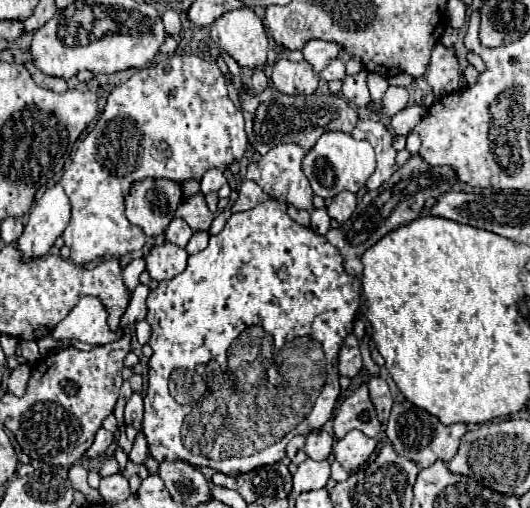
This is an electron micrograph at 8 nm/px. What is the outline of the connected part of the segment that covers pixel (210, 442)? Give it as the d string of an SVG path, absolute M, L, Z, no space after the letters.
M269 200L269 202L263 202L263 204L259 204L259 206L251 208L251 210L247 210L247 212L233 214L233 216L227 220L225 228L223 228L217 236L211 236L211 238L209 238L209 246L207 246L205 250L201 250L201 252L189 256L187 268L185 268L181 274L177 274L177 276L171 278L171 280L159 282L159 286L157 286L155 290L151 290L149 296L147 296L147 308L149 308L149 312L147 312L147 322L151 324L149 346L153 348L153 356L149 358L149 376L147 376L147 392L145 392L143 432L145 432L147 444L149 444L149 454L151 454L157 462L165 462L165 460L169 460L169 462L173 462L173 460L183 460L183 462L193 464L193 466L209 466L209 468L213 468L213 470L217 470L217 472L223 472L223 474L227 474L227 476L237 476L237 474L249 472L249 470L253 470L253 468L257 468L257 466L275 464L275 462L283 460L283 458L285 458L285 446L287 446L295 436L299 436L299 434L307 436L309 432L319 430L319 428L331 418L333 406L335 406L335 402L337 402L337 398L339 398L339 392L341 392L341 388L339 388L339 370L337 370L337 356L339 356L339 350L341 350L341 344L343 344L345 336L353 332L353 320L355 320L355 314L357 314L357 310L359 310L359 298L361 298L361 282L359 282L355 276L349 276L349 274L345 272L341 252L339 252L333 244L329 244L325 236L319 236L313 228L299 226L295 220L291 220L289 214L287 214L287 206L285 206L283 202Z

